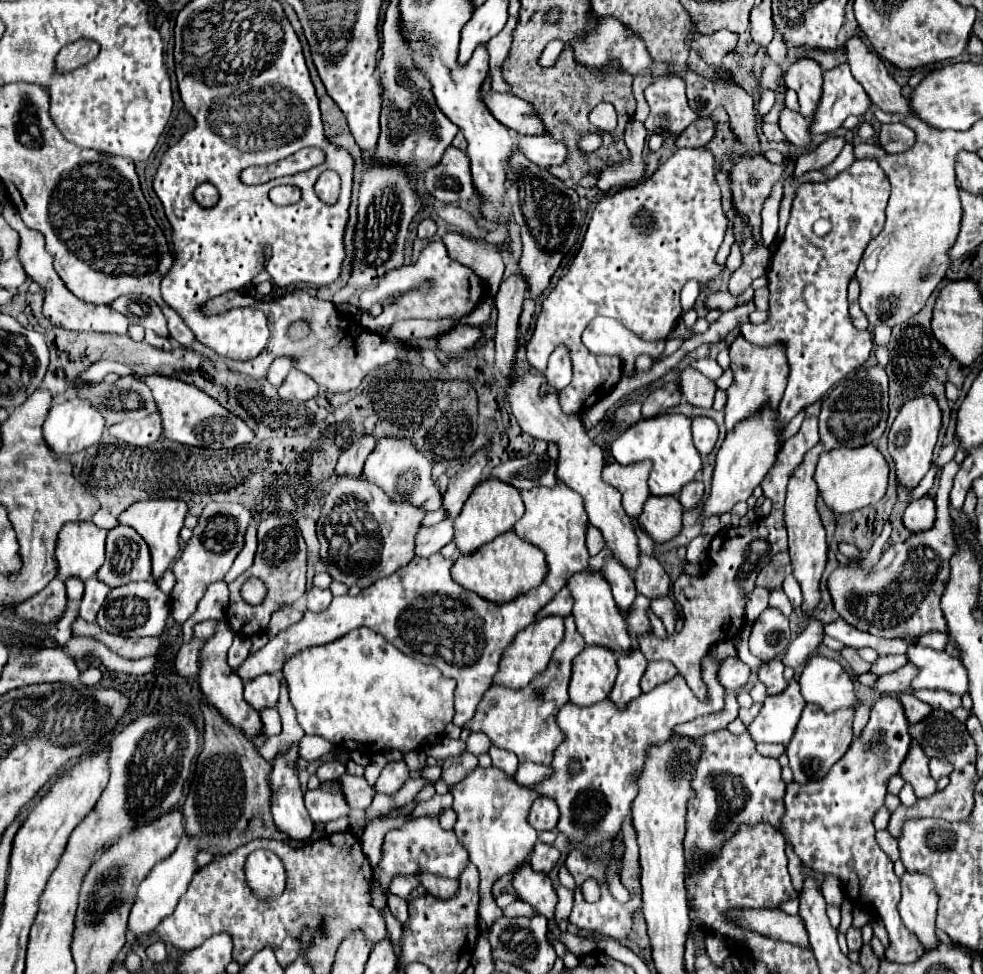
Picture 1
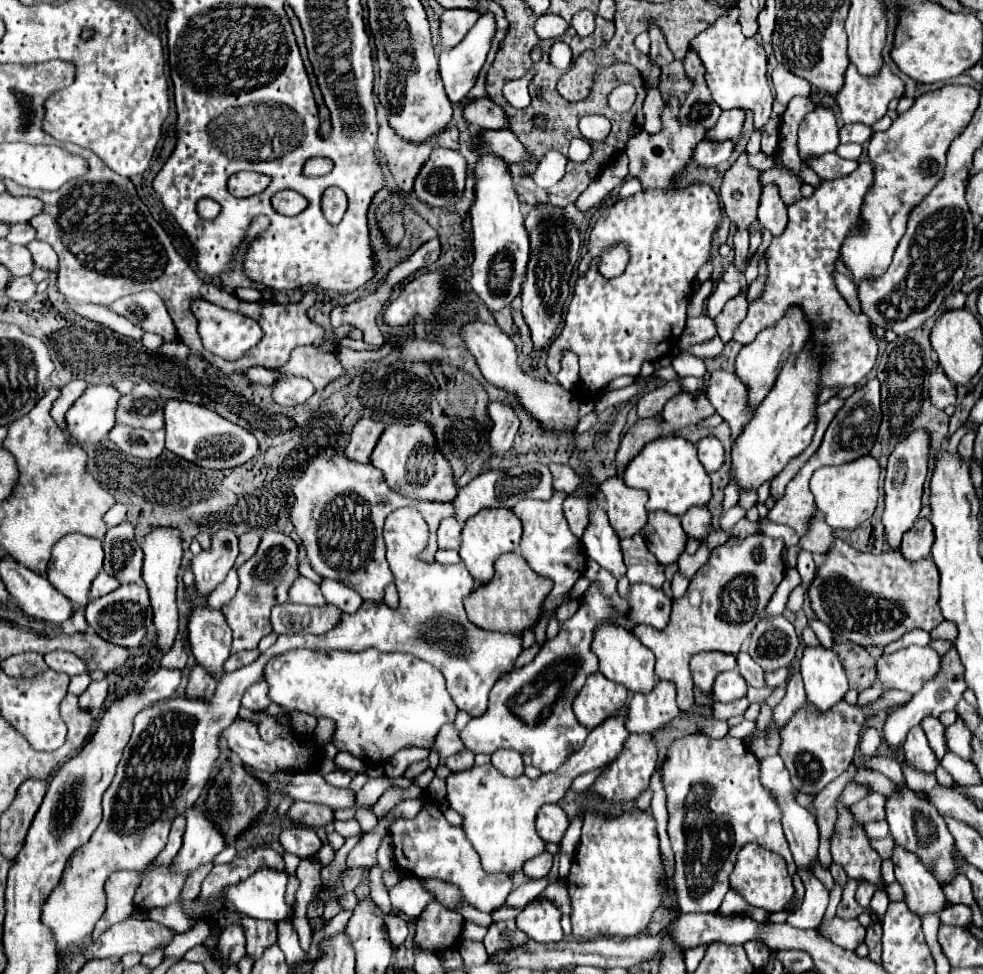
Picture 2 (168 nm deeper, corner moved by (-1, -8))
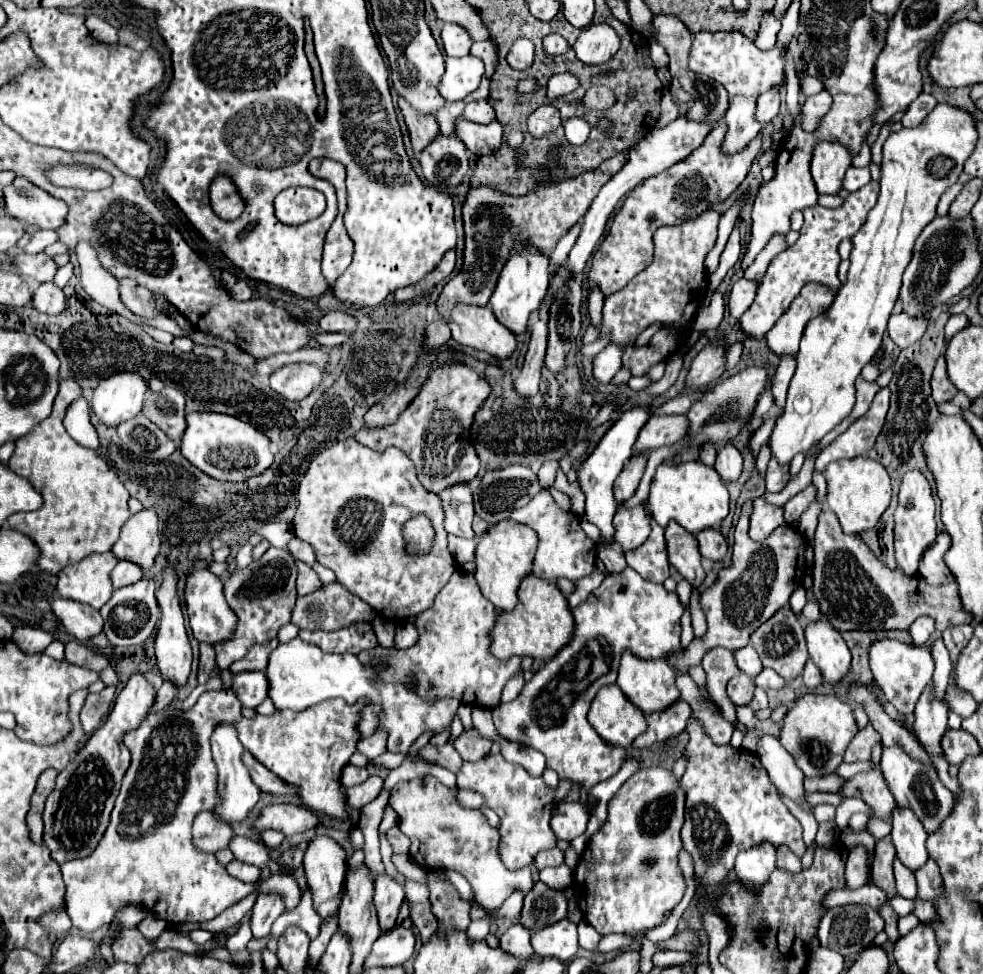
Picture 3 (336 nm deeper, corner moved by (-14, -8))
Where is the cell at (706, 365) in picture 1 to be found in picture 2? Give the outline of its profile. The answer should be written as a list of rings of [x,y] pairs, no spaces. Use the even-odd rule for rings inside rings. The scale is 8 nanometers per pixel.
[[[683,352],[683,354],[675,356],[671,366],[675,368],[675,372],[679,376],[697,376],[697,378],[701,378],[705,374],[705,362],[697,356],[693,356],[691,352]]]

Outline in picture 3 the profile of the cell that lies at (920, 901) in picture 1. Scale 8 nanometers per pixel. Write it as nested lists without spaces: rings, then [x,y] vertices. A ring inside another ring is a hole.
[[[896,808],[892,814],[892,842],[898,852],[898,860],[916,872],[922,868],[928,860],[928,850],[926,850],[926,838],[928,834],[924,832],[920,820],[916,820],[912,810],[900,810]]]

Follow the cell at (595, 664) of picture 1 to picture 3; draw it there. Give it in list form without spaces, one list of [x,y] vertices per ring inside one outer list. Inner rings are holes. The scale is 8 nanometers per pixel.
[[[618,684],[600,688],[590,706],[588,722],[606,742],[622,748],[630,746],[634,738],[646,730],[644,712],[634,708]]]

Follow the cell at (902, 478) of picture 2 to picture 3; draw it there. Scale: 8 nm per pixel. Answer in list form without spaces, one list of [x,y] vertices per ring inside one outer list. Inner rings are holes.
[[[912,470],[906,472],[900,484],[900,492],[898,492],[898,508],[894,512],[894,550],[896,550],[896,562],[898,566],[914,576],[918,574],[918,560],[924,552],[924,548],[936,538],[938,530],[936,530],[936,520],[934,520],[934,498],[932,498],[932,488],[928,478],[920,472],[920,470]]]

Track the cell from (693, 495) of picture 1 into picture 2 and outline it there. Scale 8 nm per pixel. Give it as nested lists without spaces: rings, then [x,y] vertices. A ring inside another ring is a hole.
[[[691,508],[687,516],[681,516],[681,524],[687,538],[705,540],[711,532],[711,514],[707,508]]]

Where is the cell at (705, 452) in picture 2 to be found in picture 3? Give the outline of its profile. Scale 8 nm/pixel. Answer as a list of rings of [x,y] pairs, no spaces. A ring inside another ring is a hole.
[[[724,444],[722,448],[718,448],[714,468],[724,482],[738,480],[738,476],[742,472],[742,454],[738,452],[738,448],[734,444]]]

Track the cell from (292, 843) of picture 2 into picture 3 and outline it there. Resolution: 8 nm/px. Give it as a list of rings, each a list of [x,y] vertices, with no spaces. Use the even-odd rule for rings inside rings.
[[[316,836],[304,854],[304,870],[316,912],[324,918],[338,910],[344,880],[346,880],[346,852],[330,836]]]

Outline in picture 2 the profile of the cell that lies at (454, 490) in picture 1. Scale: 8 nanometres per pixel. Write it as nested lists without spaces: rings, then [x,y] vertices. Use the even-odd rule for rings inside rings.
[[[491,402],[489,416],[495,422],[495,426],[491,430],[491,452],[495,456],[503,456],[511,448],[513,438],[519,430],[517,412],[505,402]]]

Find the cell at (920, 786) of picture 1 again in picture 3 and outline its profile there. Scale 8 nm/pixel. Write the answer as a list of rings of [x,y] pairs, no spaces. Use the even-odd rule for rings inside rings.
[[[926,688],[914,710],[914,734],[930,756],[944,756],[940,740],[948,730],[946,720],[948,704],[944,700],[932,700],[930,688]]]

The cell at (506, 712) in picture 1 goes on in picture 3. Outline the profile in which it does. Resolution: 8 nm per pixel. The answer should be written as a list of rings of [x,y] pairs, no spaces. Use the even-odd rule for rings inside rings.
[[[632,568],[620,574],[606,574],[588,600],[572,610],[576,626],[570,642],[524,684],[516,700],[492,710],[496,732],[502,738],[536,748],[546,756],[546,768],[556,770],[560,778],[581,784],[580,802],[591,814],[594,808],[588,805],[589,789],[620,770],[626,750],[604,744],[598,732],[592,730],[586,718],[590,702],[604,684],[616,682],[624,648],[630,648],[640,658],[664,658],[668,652],[678,650],[682,612],[676,592],[644,580]]]

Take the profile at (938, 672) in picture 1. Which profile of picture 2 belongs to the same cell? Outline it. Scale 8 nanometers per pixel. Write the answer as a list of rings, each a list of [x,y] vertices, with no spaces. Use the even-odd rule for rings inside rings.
[[[909,646],[893,654],[883,654],[875,662],[877,680],[887,690],[919,692],[935,672],[939,672],[941,656],[931,646]]]

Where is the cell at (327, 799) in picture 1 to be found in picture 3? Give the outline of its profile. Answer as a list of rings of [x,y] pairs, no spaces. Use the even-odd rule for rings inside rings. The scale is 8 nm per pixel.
[[[272,804],[266,806],[256,820],[256,828],[276,828],[282,830],[286,836],[292,836],[296,832],[312,830],[320,824],[320,816],[312,812],[310,808],[304,808],[304,804]]]

